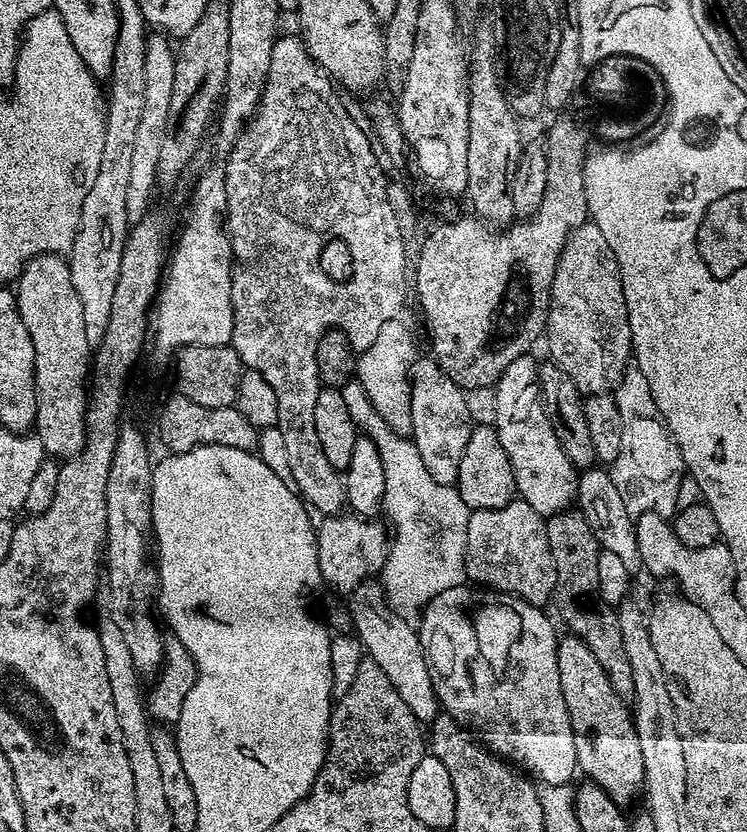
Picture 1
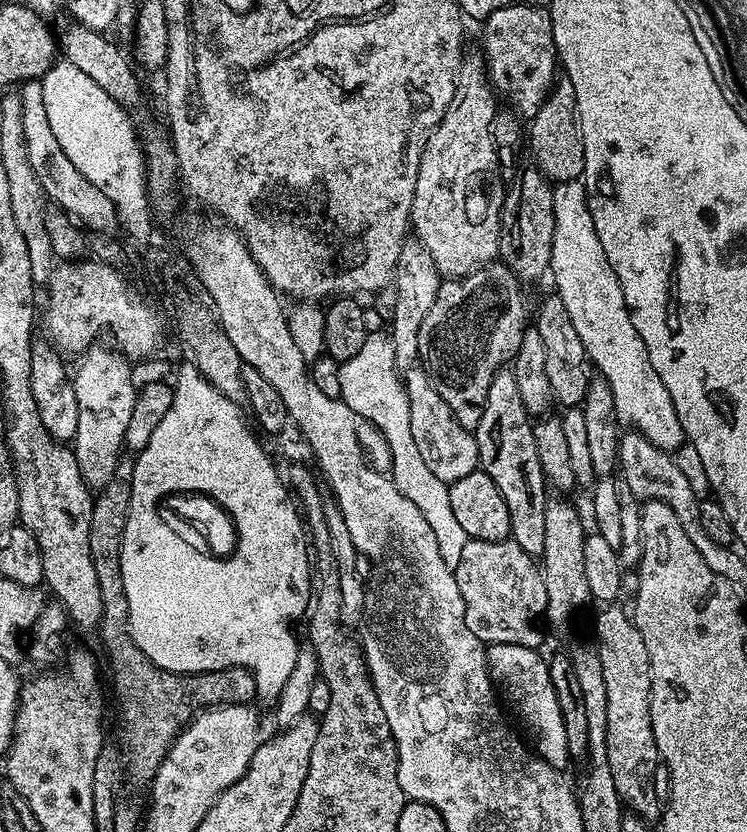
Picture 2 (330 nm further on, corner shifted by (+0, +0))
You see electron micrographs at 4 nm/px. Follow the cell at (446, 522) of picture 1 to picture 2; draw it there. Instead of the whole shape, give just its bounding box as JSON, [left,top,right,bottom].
[340,330,470,566]

